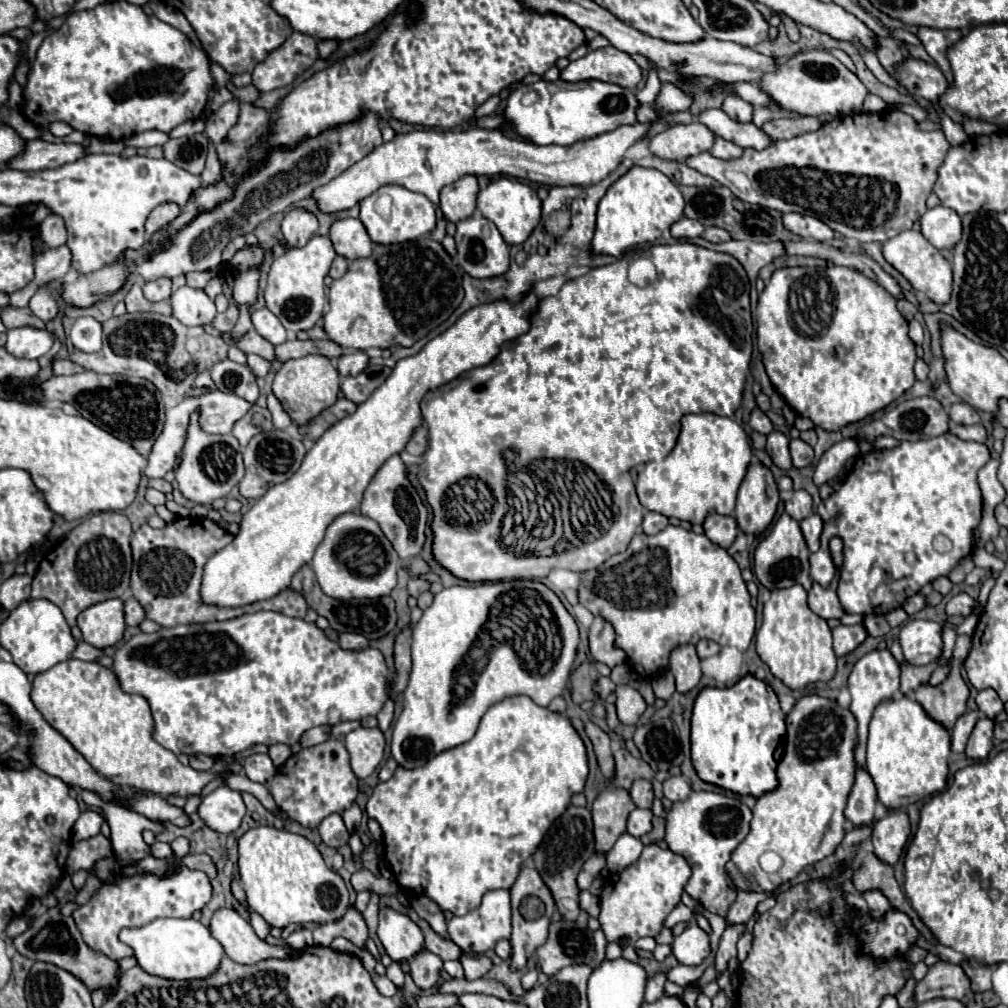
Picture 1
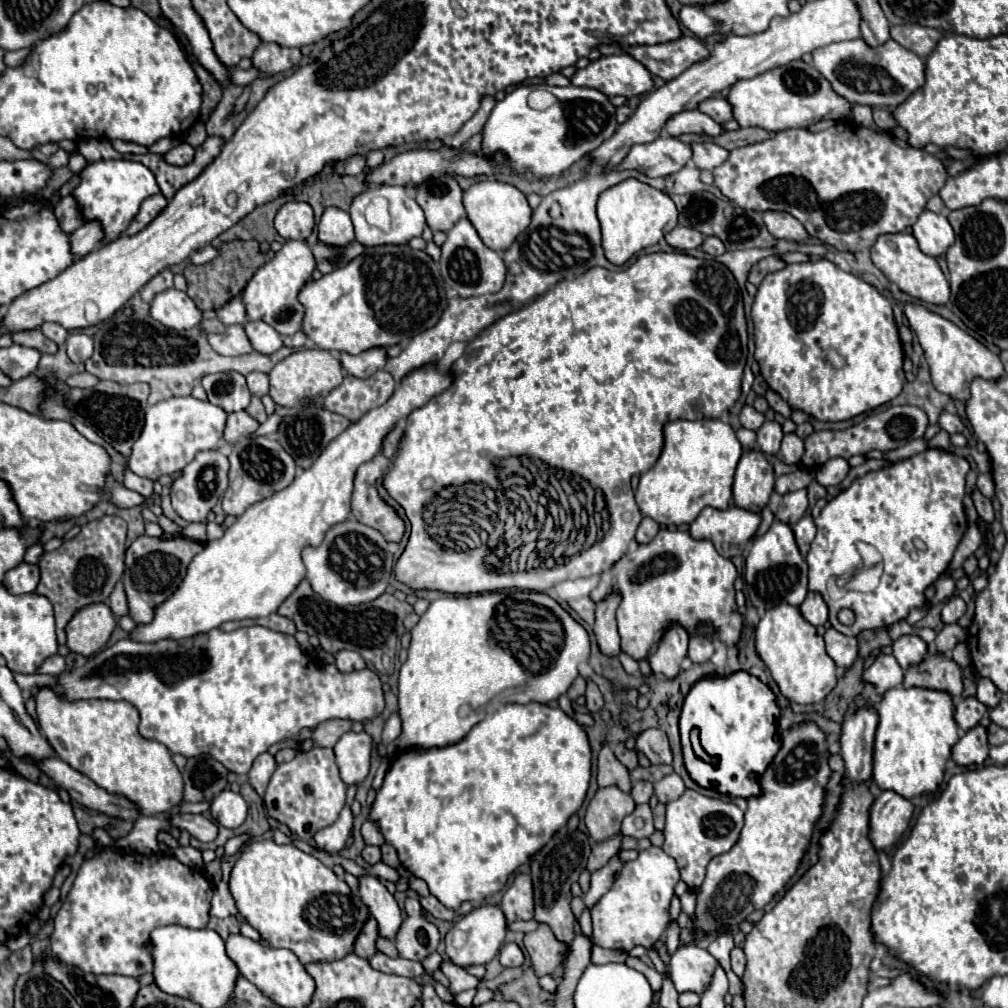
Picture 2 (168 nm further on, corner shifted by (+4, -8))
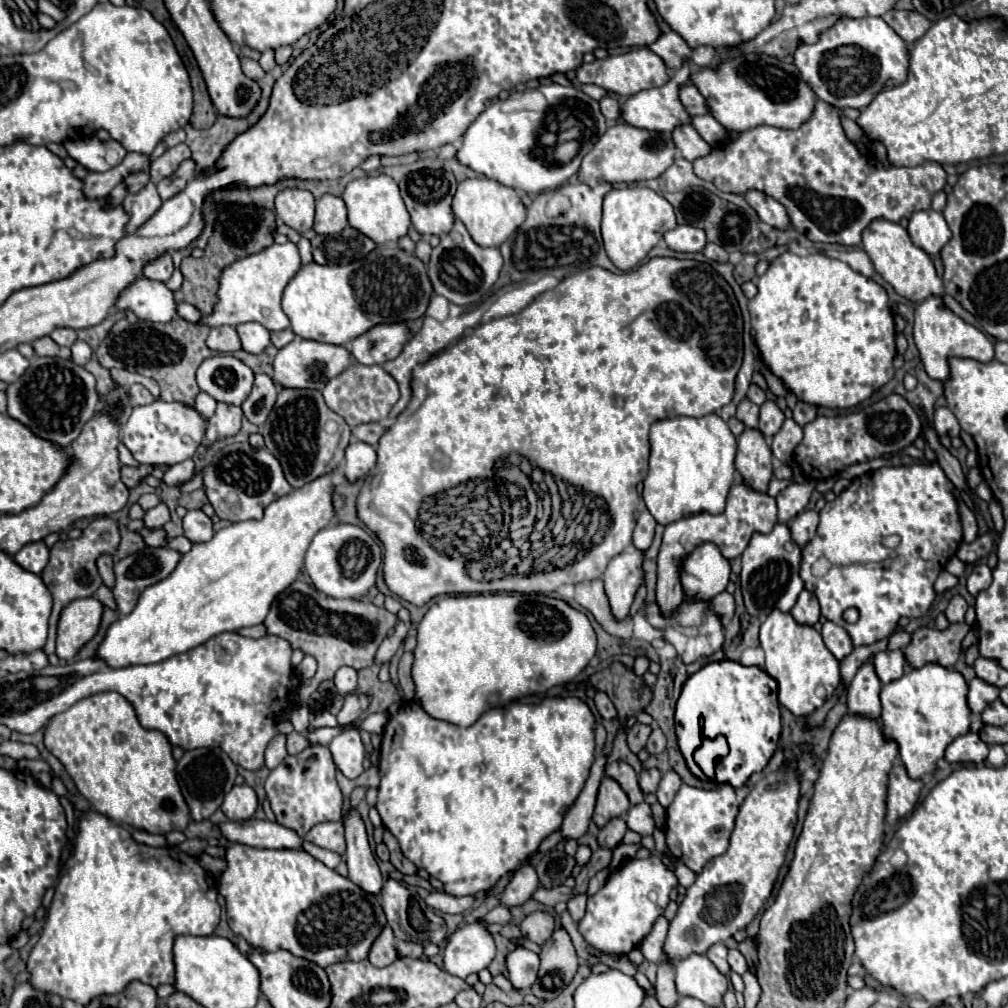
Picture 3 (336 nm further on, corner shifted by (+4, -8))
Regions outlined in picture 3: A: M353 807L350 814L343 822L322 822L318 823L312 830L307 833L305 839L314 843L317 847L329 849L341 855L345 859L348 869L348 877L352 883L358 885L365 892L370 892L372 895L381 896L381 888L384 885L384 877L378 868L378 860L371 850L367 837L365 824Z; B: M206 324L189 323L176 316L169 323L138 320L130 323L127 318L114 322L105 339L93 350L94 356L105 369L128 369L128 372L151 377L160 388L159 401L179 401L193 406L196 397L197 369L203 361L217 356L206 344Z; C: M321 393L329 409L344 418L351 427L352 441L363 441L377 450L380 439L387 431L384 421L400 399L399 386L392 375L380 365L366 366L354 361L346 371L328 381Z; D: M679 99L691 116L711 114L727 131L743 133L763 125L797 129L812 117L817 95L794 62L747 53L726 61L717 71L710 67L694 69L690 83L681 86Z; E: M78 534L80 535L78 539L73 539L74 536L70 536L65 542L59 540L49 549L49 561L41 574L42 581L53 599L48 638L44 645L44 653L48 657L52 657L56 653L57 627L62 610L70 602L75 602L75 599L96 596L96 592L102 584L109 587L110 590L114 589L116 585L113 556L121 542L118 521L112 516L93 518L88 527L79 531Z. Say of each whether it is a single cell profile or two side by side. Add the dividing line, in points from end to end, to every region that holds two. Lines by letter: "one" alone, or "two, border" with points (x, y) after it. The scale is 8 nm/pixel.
A: two, border (343, 822), (346, 846), (343, 858)
B: one
C: two, border (383, 423), (380, 421), (366, 422), (351, 428)
D: two, border (690, 83), (697, 88), (705, 99), (711, 113)
E: two, border (112, 556), (104, 553), (96, 562), (103, 583)

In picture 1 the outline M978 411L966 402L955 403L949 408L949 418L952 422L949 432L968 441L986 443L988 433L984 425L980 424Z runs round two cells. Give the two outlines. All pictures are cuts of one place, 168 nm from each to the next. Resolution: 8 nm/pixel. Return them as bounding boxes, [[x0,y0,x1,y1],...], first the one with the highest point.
[[949,402,981,425],[949,423,988,443]]

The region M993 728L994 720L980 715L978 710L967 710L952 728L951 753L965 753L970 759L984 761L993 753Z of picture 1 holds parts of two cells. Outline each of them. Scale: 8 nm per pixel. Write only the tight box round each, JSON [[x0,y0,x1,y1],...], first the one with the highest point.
[[951,710,980,753],[965,715,995,761]]

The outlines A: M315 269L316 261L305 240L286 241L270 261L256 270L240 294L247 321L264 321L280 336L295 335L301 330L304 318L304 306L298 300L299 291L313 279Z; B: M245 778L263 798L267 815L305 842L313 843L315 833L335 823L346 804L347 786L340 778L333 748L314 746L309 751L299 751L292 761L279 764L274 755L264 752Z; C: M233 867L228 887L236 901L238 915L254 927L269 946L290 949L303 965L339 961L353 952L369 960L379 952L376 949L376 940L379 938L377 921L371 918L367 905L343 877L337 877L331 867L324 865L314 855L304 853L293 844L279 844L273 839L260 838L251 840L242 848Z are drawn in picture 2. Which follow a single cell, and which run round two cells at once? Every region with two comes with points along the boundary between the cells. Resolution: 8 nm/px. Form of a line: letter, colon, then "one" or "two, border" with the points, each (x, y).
A: one
B: two, border (279, 764), (269, 777), (262, 796)
C: two, border (370, 918), (363, 924), (356, 936), (353, 945), (354, 951)

